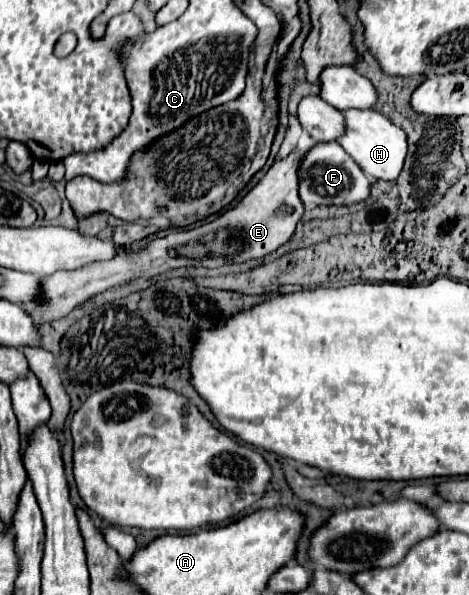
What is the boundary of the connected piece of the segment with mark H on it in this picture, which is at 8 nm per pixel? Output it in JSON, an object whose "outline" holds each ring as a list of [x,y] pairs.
{"outline":[[[346,110],[344,118],[346,118],[346,134],[338,140],[342,148],[354,158],[354,162],[366,172],[370,180],[394,182],[402,172],[404,158],[408,152],[406,132],[376,110]]]}

